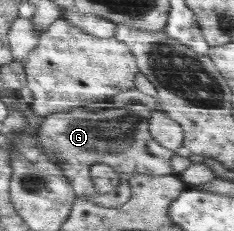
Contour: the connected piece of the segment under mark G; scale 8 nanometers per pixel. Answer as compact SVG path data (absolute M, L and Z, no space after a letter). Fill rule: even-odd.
M130 104L126 108L88 111L85 107L73 108L68 112L56 112L44 117L38 130L39 145L46 156L62 168L68 176L76 198L90 198L93 203L106 208L118 208L131 200L131 178L135 175L167 176L173 175L170 159L175 155L172 149L156 141L151 135L150 120L152 110L145 104ZM106 164L120 175L120 185L116 190L101 194L96 193L94 183L89 176L92 165Z

